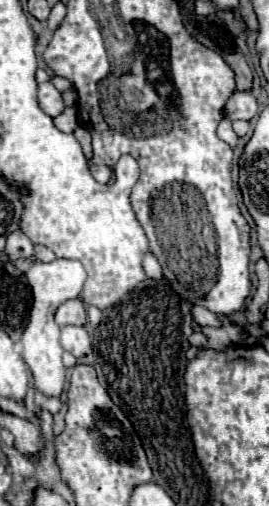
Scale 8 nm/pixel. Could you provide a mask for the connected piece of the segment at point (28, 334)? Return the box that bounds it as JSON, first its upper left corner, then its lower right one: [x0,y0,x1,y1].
[23,259,85,397]

